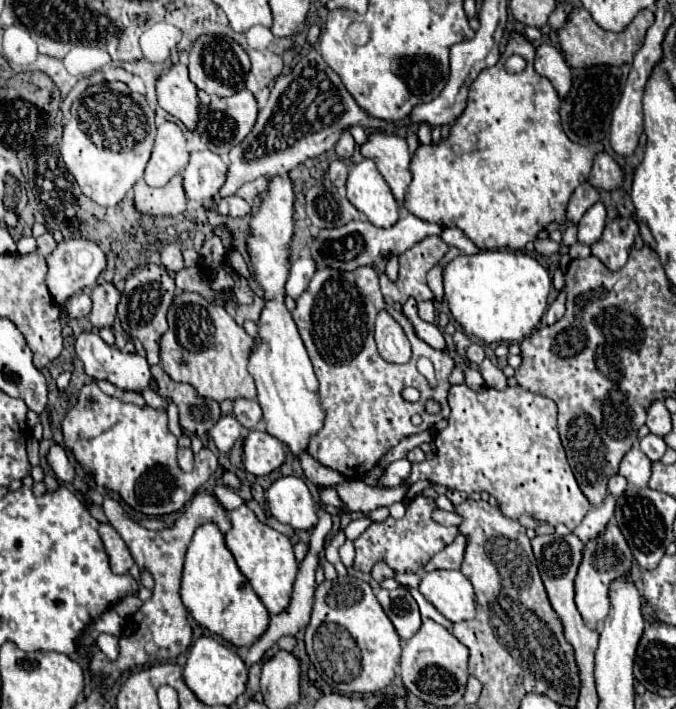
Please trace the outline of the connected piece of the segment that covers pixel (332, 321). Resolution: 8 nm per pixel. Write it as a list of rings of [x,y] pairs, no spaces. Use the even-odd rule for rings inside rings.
[[[359,266],[353,272],[341,272],[335,268],[317,270],[311,286],[297,298],[297,306],[291,314],[319,378],[319,396],[327,412],[323,430],[309,446],[309,454],[323,466],[341,472],[349,480],[361,480],[365,472],[369,472],[377,460],[403,438],[431,430],[437,422],[449,418],[451,410],[447,404],[447,392],[451,388],[449,374],[453,372],[453,360],[445,352],[419,340],[405,314],[385,304],[377,286],[377,272],[371,266]],[[381,310],[393,314],[411,342],[413,356],[407,364],[385,364],[377,352],[373,324]],[[421,356],[429,358],[435,366],[435,388],[431,388],[427,378],[417,372],[417,360]],[[405,386],[421,390],[421,398],[417,402],[407,402],[401,396]],[[429,398],[435,398],[441,404],[441,412],[435,416],[425,412],[425,402]],[[413,414],[423,418],[419,426],[411,424]]]

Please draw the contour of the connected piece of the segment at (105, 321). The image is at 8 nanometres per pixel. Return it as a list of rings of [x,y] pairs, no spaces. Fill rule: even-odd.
[[[109,282],[97,284],[91,292],[91,300],[93,300],[93,310],[89,314],[89,322],[93,324],[93,328],[97,330],[111,328],[117,316],[117,304],[121,300],[121,292]]]

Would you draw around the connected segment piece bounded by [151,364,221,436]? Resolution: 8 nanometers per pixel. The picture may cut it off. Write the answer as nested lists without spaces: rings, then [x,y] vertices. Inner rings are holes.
[[[159,364],[151,366],[151,376],[157,384],[157,394],[179,408],[179,424],[185,432],[203,436],[219,420],[221,410],[215,400],[201,398],[189,384],[173,382]]]

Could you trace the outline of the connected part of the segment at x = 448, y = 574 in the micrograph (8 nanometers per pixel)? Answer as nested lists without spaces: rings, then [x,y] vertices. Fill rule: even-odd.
[[[459,570],[425,572],[421,576],[419,592],[451,622],[475,618],[475,590]]]

